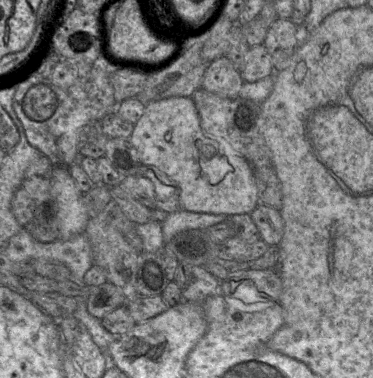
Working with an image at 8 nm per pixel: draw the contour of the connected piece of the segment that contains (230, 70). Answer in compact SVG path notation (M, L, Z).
M221 56L206 66L201 88L223 97L234 98L240 95L243 83L240 71L226 56Z

